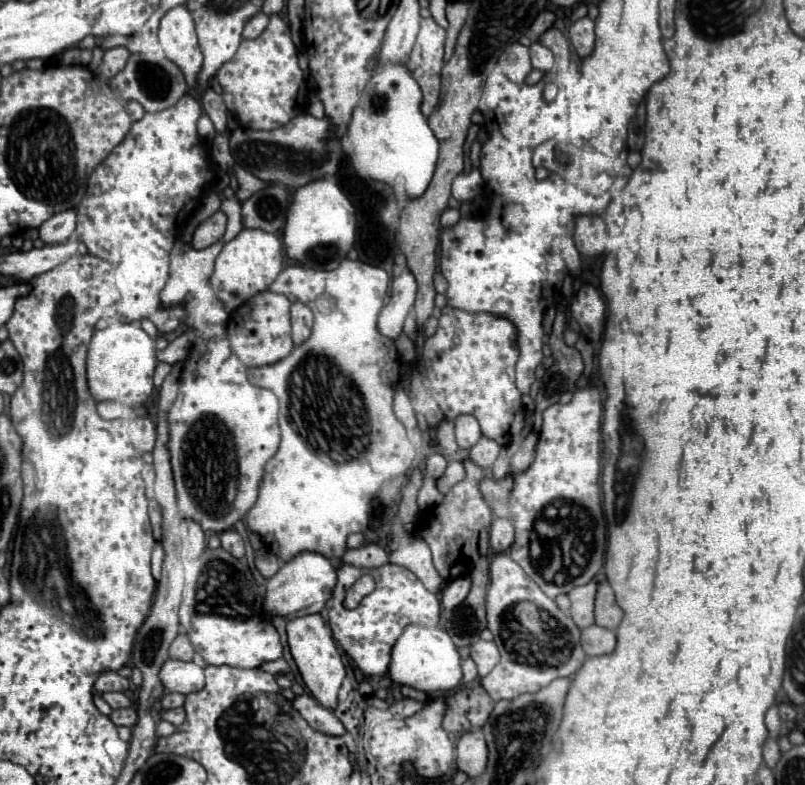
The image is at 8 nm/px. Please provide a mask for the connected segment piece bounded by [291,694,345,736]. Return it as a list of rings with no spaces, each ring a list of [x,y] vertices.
[[[301,694],[301,696],[295,696],[295,700],[291,702],[293,708],[307,720],[307,724],[323,734],[333,734],[333,736],[341,736],[345,734],[345,728],[343,724],[337,720],[337,716],[323,708],[321,704],[317,704],[309,694]]]

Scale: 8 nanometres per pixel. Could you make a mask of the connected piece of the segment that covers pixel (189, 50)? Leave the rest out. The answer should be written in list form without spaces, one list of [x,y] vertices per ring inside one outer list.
[[[175,6],[161,18],[159,42],[165,50],[165,56],[183,70],[187,84],[195,88],[195,78],[203,64],[203,54],[197,44],[193,18],[185,6]]]

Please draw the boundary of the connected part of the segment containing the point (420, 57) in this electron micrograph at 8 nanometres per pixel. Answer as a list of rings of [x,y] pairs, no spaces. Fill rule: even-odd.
[[[433,18],[421,20],[421,30],[413,52],[409,54],[407,70],[419,82],[423,92],[423,116],[427,118],[439,100],[441,90],[441,68],[443,68],[443,44],[445,44],[445,30],[437,26]]]

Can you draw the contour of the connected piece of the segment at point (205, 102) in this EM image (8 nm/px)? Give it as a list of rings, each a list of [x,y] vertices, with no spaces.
[[[207,88],[201,96],[201,106],[203,112],[211,118],[211,122],[215,124],[215,130],[225,134],[227,132],[227,118],[225,118],[225,104],[223,98],[219,94],[215,94],[211,88]]]

